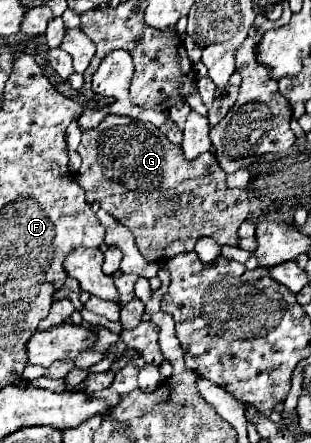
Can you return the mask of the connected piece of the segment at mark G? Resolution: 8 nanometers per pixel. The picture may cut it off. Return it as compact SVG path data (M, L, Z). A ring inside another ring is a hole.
M113 114L105 116L99 128L83 132L77 152L83 158L83 164L77 172L77 182L87 192L87 200L99 202L105 212L133 232L137 248L145 260L169 260L181 252L191 252L197 238L201 237L212 237L219 244L238 245L237 231L249 214L247 192L241 188L219 190L221 178L225 178L225 174L211 152L205 152L195 160L183 160L179 146L171 144L153 124Z

